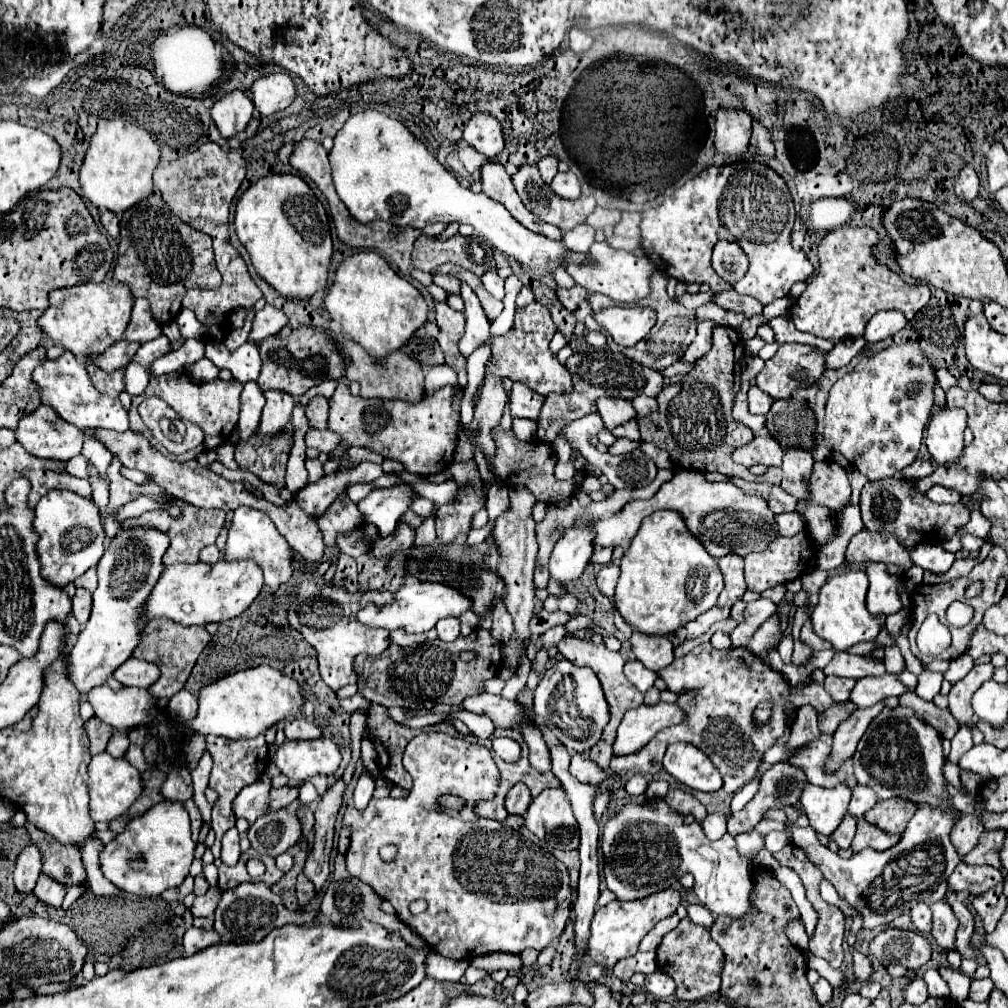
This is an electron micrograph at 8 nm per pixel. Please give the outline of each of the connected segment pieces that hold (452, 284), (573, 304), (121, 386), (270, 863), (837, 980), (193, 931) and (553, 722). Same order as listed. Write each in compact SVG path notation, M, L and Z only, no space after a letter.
M433 274L433 282L447 290L449 294L459 294L459 280L449 274Z
M575 284L573 288L559 288L559 286L557 286L557 288L555 288L555 294L557 294L559 302L561 302L569 312L577 310L577 304L587 298L587 292L585 292L579 284Z
M87 356L87 372L89 372L91 380L93 380L93 386L101 394L117 398L121 392L125 392L125 382L123 382L125 366L115 370L115 372L103 372L99 366L93 364L93 356Z
M257 856L257 858L261 858L263 862L265 862L265 866L267 866L267 872L259 878L263 884L267 884L267 886L273 886L273 884L277 884L279 880L281 880L281 876L283 876L283 872L275 866L275 858L271 858L271 856Z
M807 954L807 966L809 968L813 968L813 970L817 970L819 972L819 976L823 976L833 988L841 988L841 986L845 986L845 974L843 974L843 970L835 970L835 968L831 968L823 958L817 958L815 954Z
M191 926L183 936L183 948L185 948L187 956L195 954L207 946L213 946L217 942L221 942L221 940L219 940L219 934L215 930L199 930L195 926Z
M557 660L549 670L545 670L537 690L535 690L535 716L537 722L543 724L545 728L549 728L553 732L553 736L569 750L573 750L571 754L581 754L591 750L597 742L599 736L609 720L609 704L603 696L603 688L599 684L599 678L595 676L595 672L591 668L577 668L573 664L569 664L567 660Z

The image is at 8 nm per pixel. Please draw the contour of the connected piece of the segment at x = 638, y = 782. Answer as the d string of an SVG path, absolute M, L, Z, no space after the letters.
M635 774L635 776L631 776L627 782L625 782L625 790L627 790L627 794L631 794L631 796L641 796L645 790L647 790L647 778L645 776L641 776L641 774Z

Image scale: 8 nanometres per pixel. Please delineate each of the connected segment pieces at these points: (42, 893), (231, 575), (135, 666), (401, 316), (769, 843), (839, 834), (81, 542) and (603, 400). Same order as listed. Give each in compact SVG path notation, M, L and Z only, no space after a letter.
M39 874L39 880L37 880L37 886L33 892L37 894L39 900L43 900L55 908L61 908L67 888L63 884L59 884L57 880L51 880L47 874Z
M219 560L217 564L173 564L167 566L145 606L145 616L169 618L183 626L225 622L243 614L263 588L263 572L255 560Z
M129 658L123 662L115 672L113 678L119 680L123 686L137 686L137 688L149 688L159 678L159 668L151 662Z
M371 250L355 252L337 266L333 284L323 298L323 304L331 320L341 324L341 332L363 346L377 360L407 344L413 332L425 324L429 312L419 290Z
M785 830L783 832L769 832L765 836L765 848L769 852L779 852L787 842L789 842L789 836L787 836Z
M845 816L841 822L841 828L837 828L829 840L833 840L839 848L849 848L851 840L855 836L855 828L857 828L857 818L855 816Z
M51 490L43 496L35 508L33 520L35 532L39 532L37 552L43 566L43 576L55 586L67 586L89 568L97 566L99 558L105 552L105 530L101 524L101 512L93 504L71 490Z
M601 397L596 404L606 428L610 431L637 415L632 403L620 398Z

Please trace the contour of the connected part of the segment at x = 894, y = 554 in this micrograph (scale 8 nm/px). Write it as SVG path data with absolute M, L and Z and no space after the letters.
M857 532L847 546L847 562L885 562L897 564L905 572L913 566L909 548L903 548L899 540L889 532Z

